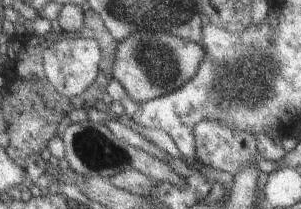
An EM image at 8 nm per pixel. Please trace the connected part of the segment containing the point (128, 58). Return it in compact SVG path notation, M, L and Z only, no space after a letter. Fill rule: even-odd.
M141 27L137 32L131 31L129 38L117 43L111 64L111 76L125 88L133 102L137 105L143 104L181 88L197 74L204 56L201 44L195 44L187 38L177 38L167 32L151 32Z

